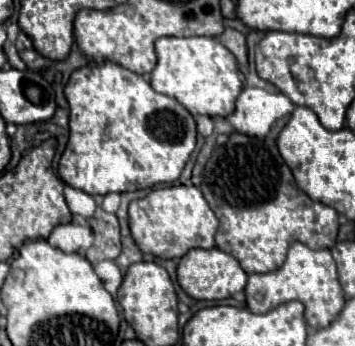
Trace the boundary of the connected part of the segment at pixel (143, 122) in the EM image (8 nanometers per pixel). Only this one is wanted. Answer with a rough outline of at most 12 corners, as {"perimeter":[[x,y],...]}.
{"perimeter":[[105,61],[65,87],[59,177],[89,195],[179,179],[195,119]]}

